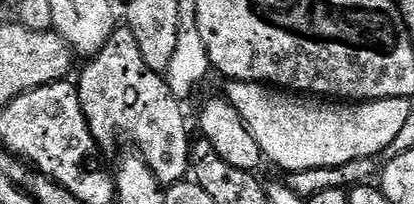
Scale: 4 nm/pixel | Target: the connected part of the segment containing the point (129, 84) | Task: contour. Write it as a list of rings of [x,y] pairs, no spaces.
[[[128,25],[118,26],[103,49],[99,49],[99,53],[86,63],[89,64],[75,79],[75,86],[85,120],[98,147],[113,147],[120,135],[126,135],[131,142],[141,146],[140,154],[160,183],[172,185],[182,182],[191,171],[191,134],[185,128],[185,115],[181,112],[183,103],[171,93],[164,74],[150,69],[147,61],[143,61],[135,33],[131,33]]]

